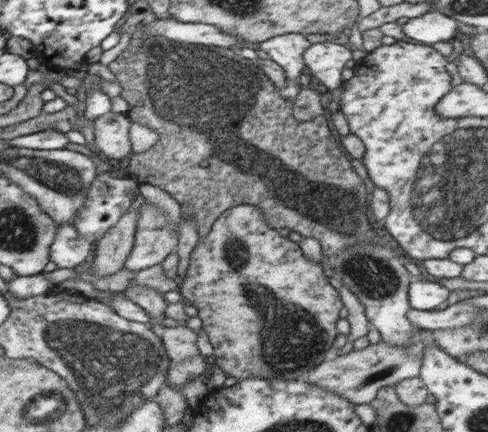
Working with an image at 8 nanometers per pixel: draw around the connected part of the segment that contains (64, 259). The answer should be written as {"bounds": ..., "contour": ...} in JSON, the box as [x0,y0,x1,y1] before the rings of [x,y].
{"bounds":[50,224,93,268],"contour":[[[58,224],[50,246],[50,260],[57,264],[57,268],[76,268],[91,260],[93,250],[93,242],[80,235],[74,224]]]}

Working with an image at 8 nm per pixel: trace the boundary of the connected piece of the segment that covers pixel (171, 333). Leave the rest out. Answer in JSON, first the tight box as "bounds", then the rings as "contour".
{"bounds":[160,326,200,363],"contour":[[[180,326],[164,327],[160,338],[168,360],[174,363],[180,363],[186,358],[200,354],[196,345],[197,335],[191,329]]]}

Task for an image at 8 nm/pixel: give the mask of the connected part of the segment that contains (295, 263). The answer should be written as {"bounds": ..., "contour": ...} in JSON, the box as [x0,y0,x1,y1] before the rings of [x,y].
{"bounds":[174,204,344,382],"contour":[[[242,204],[225,210],[214,222],[208,235],[200,238],[192,250],[186,275],[177,275],[174,281],[178,284],[177,287],[184,298],[184,302],[197,308],[198,317],[203,322],[203,330],[209,337],[216,356],[215,364],[220,366],[228,377],[246,378],[252,374],[252,376],[264,377],[268,380],[284,380],[286,382],[297,380],[304,372],[329,359],[332,354],[335,339],[339,335],[336,330],[336,322],[340,320],[340,310],[344,307],[340,294],[330,285],[329,278],[324,274],[321,263],[308,259],[298,243],[293,242],[288,237],[281,236],[278,229],[272,228],[269,224],[269,217],[262,213],[262,208]]]}

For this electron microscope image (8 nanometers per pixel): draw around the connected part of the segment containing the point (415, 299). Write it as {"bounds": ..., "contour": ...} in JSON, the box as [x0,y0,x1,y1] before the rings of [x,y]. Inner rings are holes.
{"bounds":[408,279,450,310],"contour":[[[413,279],[408,287],[408,300],[412,309],[432,310],[449,296],[450,290],[438,281]]]}

